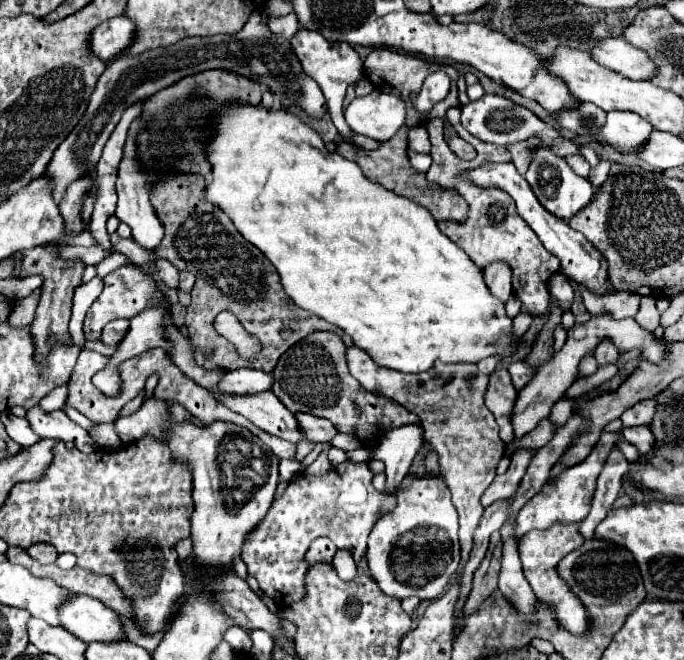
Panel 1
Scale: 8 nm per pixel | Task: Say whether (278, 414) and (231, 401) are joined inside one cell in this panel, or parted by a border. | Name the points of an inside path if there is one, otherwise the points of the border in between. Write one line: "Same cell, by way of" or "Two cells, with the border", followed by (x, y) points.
Same cell, by way of (270, 417)

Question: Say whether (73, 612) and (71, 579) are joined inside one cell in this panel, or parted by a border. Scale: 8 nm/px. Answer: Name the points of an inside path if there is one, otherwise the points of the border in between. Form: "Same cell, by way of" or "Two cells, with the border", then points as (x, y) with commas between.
Two cells, with the border (73, 594), (86, 594), (87, 596), (97, 598), (105, 606), (112, 608), (120, 615)

